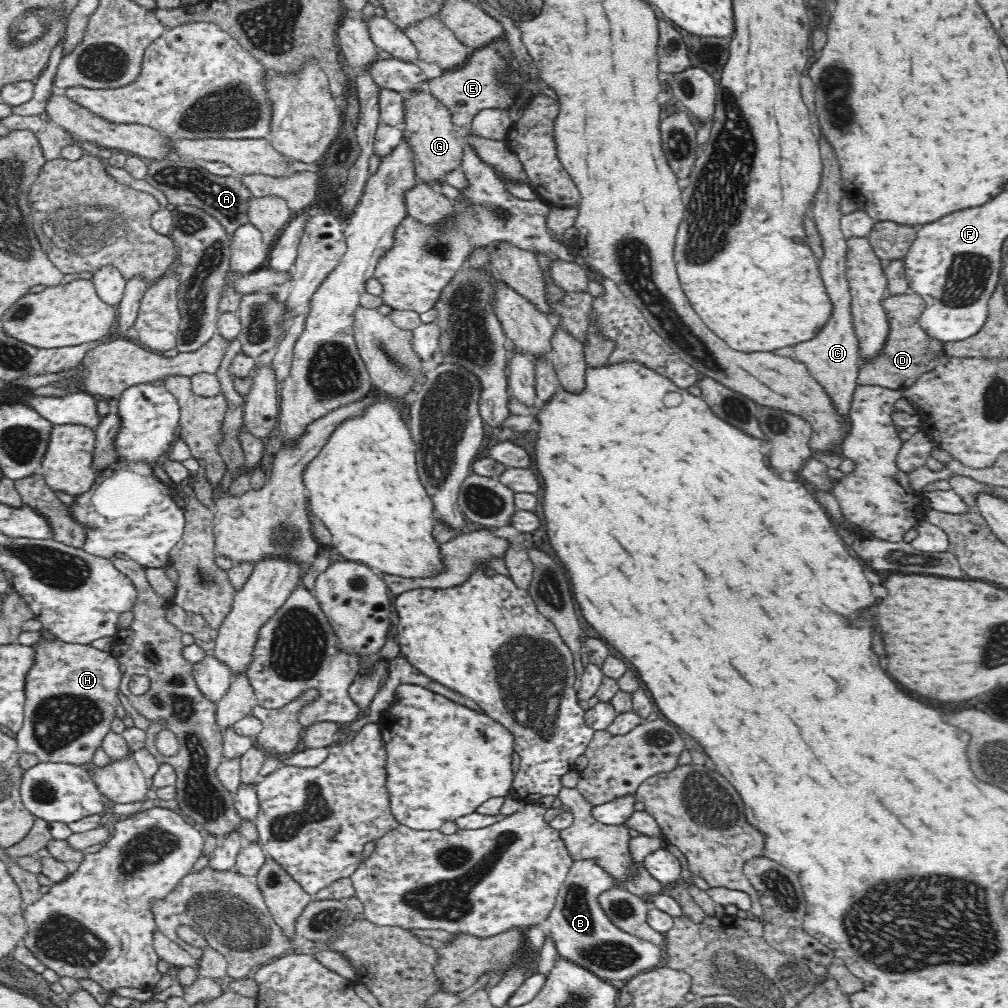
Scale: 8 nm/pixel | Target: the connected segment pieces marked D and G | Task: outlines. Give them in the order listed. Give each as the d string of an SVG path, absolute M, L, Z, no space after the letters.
M918 293L886 295L882 300L882 309L888 317L890 330L880 353L868 361L861 361L857 384L881 386L892 390L907 389L920 375L931 371L945 356L944 345L930 337L920 326L919 317L924 305Z
M426 88L411 91L404 97L404 121L400 126L402 138L414 154L414 172L417 178L432 184L438 192L446 172L459 168L464 156L466 138L452 123L451 113Z

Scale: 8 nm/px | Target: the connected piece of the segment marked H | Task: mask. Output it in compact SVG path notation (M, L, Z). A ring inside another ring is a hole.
M41 639L30 647L34 649L34 662L24 682L24 718L17 732L18 747L23 753L34 753L39 761L89 767L96 748L111 730L110 722L119 704L118 691L123 678L119 660L111 652L98 650L91 644L70 644L60 639Z

